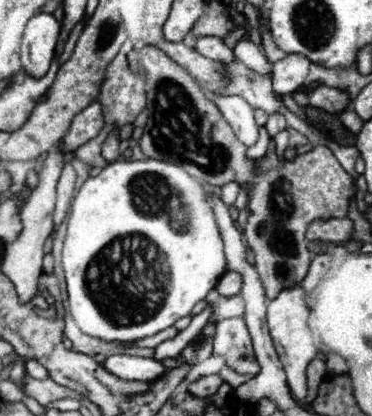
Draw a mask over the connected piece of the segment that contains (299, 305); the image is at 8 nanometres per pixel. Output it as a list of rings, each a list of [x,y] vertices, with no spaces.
[[[282,291],[274,301],[270,301],[268,325],[270,325],[270,335],[274,339],[276,353],[282,361],[284,371],[286,371],[290,391],[298,399],[304,399],[306,397],[306,367],[316,357],[316,351],[318,351],[312,341],[312,333],[308,329],[308,307],[304,305],[304,293]]]

